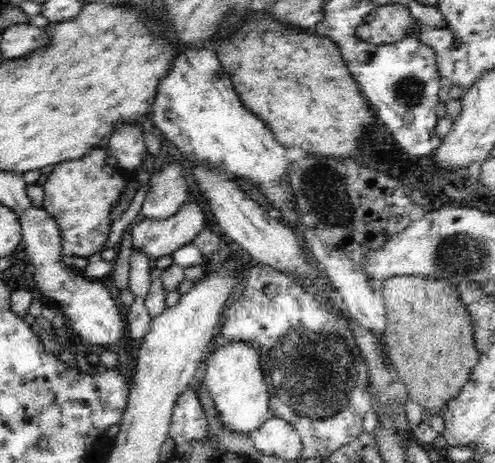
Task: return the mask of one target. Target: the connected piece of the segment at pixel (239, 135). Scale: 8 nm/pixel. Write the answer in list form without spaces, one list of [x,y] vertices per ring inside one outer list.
[[[190,48],[178,54],[172,68],[168,68],[168,76],[162,76],[158,82],[158,90],[146,123],[147,125],[155,124],[164,132],[166,138],[179,148],[186,160],[197,160],[198,164],[217,164],[218,168],[229,172],[230,176],[237,176],[238,180],[260,185],[258,190],[264,194],[264,198],[276,210],[281,210],[283,222],[296,226],[296,222],[300,220],[292,189],[280,187],[280,184],[288,182],[286,170],[291,165],[286,157],[286,147],[274,138],[274,133],[259,116],[243,105],[236,93],[231,76],[222,68],[220,59],[212,50]]]

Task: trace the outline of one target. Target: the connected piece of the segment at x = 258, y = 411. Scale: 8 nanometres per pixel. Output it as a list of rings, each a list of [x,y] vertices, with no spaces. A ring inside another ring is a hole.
[[[244,343],[218,345],[205,361],[206,376],[203,383],[209,394],[212,394],[216,410],[220,412],[220,420],[224,422],[224,426],[240,434],[258,431],[262,424],[273,417],[269,410],[270,391],[264,381],[261,357],[258,347],[254,346]]]

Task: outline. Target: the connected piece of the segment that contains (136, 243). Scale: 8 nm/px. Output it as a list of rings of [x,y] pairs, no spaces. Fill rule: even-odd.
[[[196,198],[186,199],[179,209],[165,219],[138,218],[131,226],[132,244],[134,250],[144,251],[148,258],[154,256],[156,260],[162,256],[171,255],[178,248],[191,243],[192,239],[208,225],[208,216],[204,213],[202,201]]]

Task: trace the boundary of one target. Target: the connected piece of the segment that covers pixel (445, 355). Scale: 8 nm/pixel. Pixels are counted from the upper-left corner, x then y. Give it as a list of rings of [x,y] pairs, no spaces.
[[[392,276],[382,284],[383,303],[387,311],[387,352],[393,368],[408,389],[409,398],[425,408],[425,415],[442,417],[442,406],[458,396],[462,384],[470,378],[470,368],[478,364],[478,350],[472,340],[471,315],[462,303],[458,288],[438,276]]]

